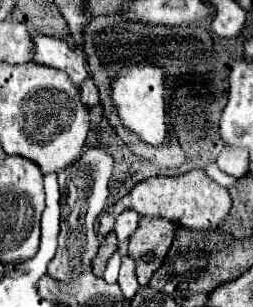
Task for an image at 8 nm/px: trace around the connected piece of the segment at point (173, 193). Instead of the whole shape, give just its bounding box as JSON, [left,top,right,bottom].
[99,170,231,236]

